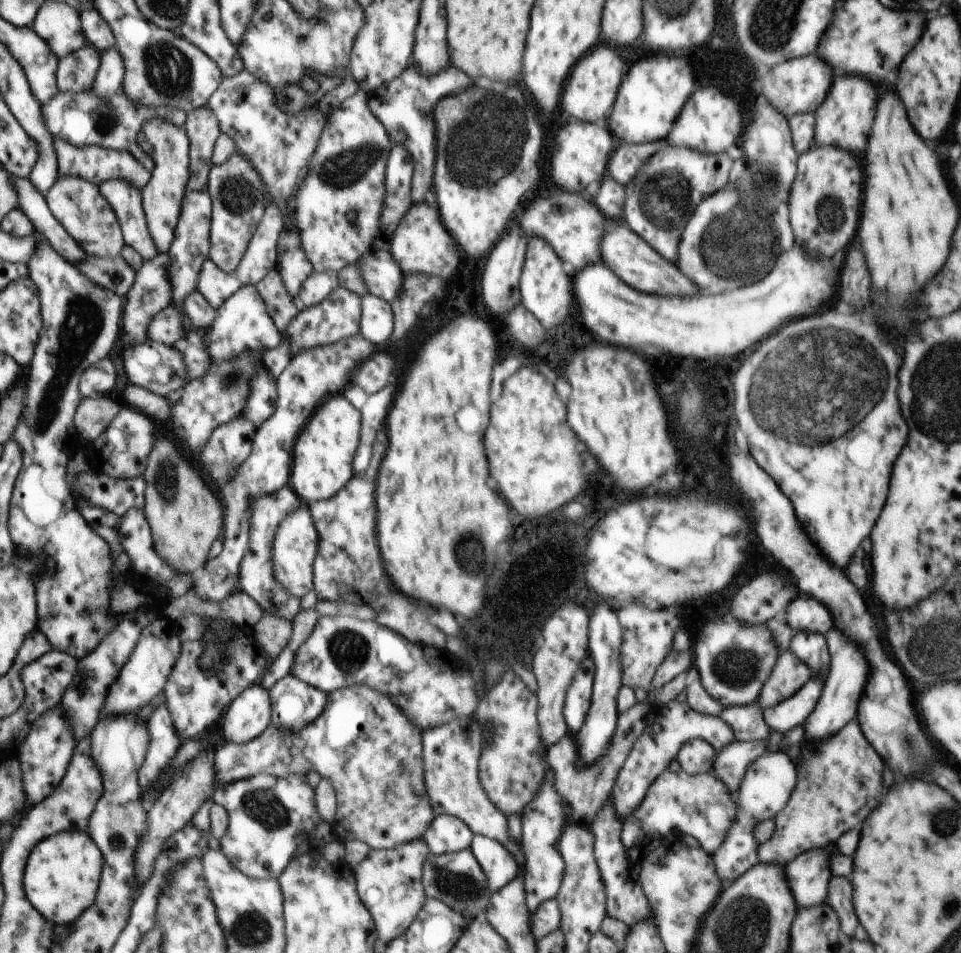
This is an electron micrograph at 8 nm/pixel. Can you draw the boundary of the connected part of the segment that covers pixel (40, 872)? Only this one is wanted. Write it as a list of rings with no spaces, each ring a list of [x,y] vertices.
[[[76,830],[59,832],[40,841],[28,857],[23,887],[32,906],[56,925],[71,925],[94,904],[103,856],[92,837]]]

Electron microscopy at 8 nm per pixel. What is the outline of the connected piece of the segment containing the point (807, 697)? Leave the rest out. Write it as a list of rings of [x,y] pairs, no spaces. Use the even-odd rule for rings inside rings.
[[[810,680],[798,694],[776,703],[763,710],[763,717],[771,730],[778,730],[785,734],[788,730],[802,724],[810,712],[814,712],[816,702],[822,694],[824,680]]]

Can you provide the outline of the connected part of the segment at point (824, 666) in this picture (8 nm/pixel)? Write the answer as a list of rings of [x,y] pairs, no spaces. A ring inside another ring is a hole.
[[[796,632],[792,640],[792,652],[802,658],[812,670],[812,674],[828,674],[830,670],[830,654],[826,646],[826,638],[814,632]]]

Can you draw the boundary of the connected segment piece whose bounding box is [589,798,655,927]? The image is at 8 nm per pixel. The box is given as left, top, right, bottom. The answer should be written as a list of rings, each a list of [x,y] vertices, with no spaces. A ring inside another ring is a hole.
[[[612,798],[594,816],[594,824],[589,826],[594,832],[594,856],[596,857],[607,892],[606,912],[608,917],[621,920],[632,927],[640,921],[655,924],[655,914],[639,881],[639,870],[633,866],[622,844],[620,832],[623,830],[622,818],[612,806]]]

